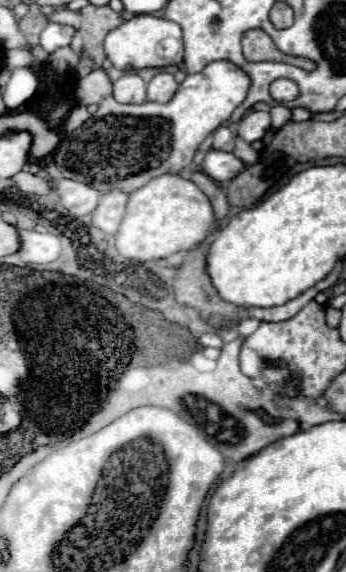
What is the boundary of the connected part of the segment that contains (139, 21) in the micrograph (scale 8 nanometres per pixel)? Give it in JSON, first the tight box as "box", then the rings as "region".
{"box":[104,16,184,70],"region":[[[134,16],[122,26],[114,28],[104,38],[106,58],[118,70],[142,70],[142,68],[162,68],[170,64],[180,64],[184,46],[182,46],[182,30],[178,24],[156,18],[156,16]]]}

